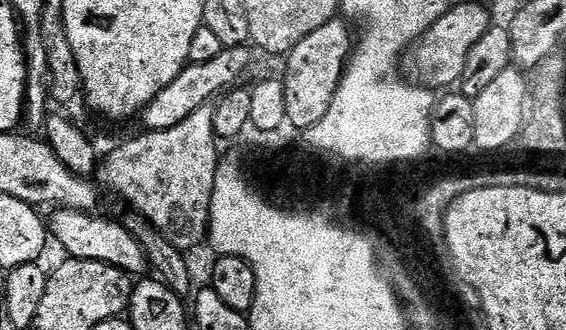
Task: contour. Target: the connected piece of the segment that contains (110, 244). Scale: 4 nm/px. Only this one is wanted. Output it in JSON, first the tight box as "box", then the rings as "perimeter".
{"box":[47,209,150,277],"perimeter":[[[57,209],[53,211],[53,220],[47,223],[48,230],[57,238],[57,243],[71,259],[99,261],[107,265],[115,265],[115,269],[123,269],[128,275],[141,277],[144,271],[150,270],[148,258],[140,247],[139,241],[122,226],[120,222],[112,223],[109,219],[100,219],[97,213],[88,211],[72,211]]]}

